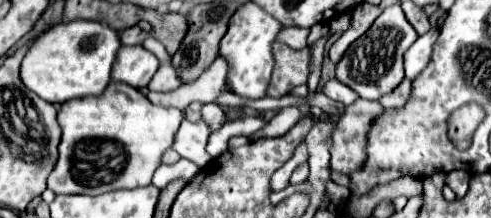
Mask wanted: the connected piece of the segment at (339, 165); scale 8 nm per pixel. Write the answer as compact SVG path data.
M359 99L345 109L335 131L335 143L331 151L331 169L343 175L351 175L365 159L367 133L371 125L385 113L379 101Z

